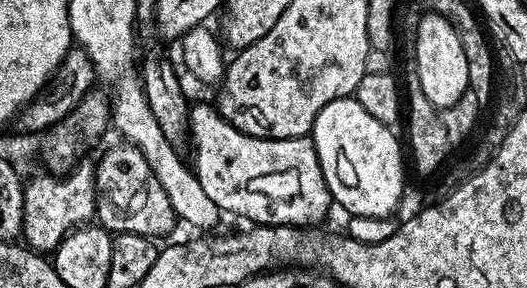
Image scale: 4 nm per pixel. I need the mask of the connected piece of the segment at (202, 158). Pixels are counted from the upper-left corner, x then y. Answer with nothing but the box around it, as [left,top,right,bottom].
[189,104,331,227]

